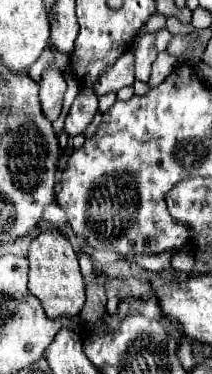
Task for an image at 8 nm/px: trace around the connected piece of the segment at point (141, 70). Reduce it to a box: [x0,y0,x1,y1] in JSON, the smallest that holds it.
[134,32,158,82]

